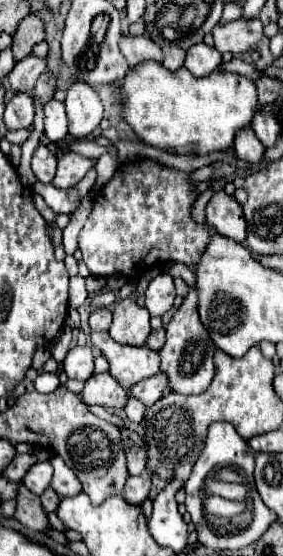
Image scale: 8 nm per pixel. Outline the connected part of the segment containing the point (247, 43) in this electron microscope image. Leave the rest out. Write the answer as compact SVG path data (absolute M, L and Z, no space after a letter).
M259 17L237 19L227 25L215 25L213 29L215 49L219 53L243 53L249 47L257 47L263 37L263 25Z

